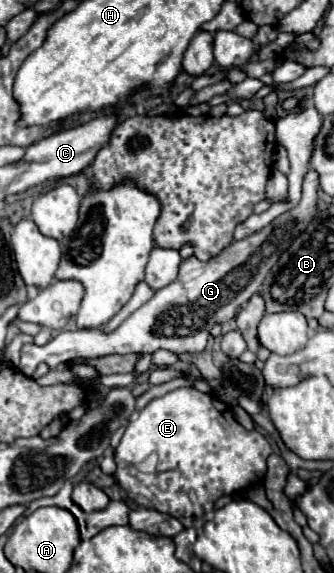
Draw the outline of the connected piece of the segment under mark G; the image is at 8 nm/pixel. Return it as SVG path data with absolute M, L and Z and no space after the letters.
M310 169L304 177L302 199L300 203L276 217L268 227L258 233L252 233L240 241L230 243L220 255L202 263L196 257L180 263L180 273L174 283L158 289L154 297L136 309L118 329L106 333L104 329L76 329L62 331L58 339L48 341L48 345L24 345L20 351L18 371L26 377L32 377L40 363L48 363L50 367L60 367L74 359L98 359L106 355L124 355L124 353L154 353L158 349L172 351L176 355L182 353L200 353L206 347L210 329L214 323L224 323L234 317L234 309L240 309L252 295L258 293L258 285L262 277L272 269L274 261L290 247L290 241L300 233L318 213L318 175Z

